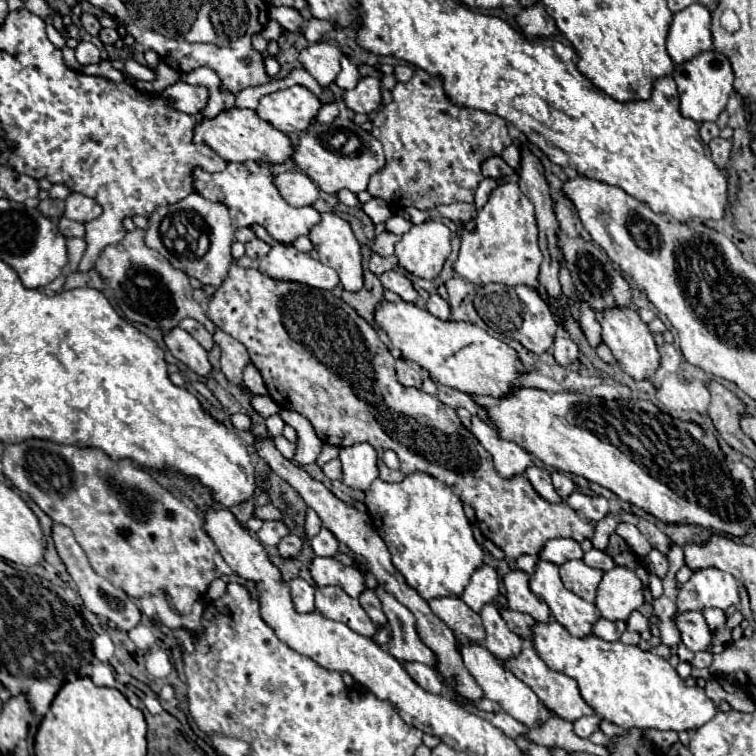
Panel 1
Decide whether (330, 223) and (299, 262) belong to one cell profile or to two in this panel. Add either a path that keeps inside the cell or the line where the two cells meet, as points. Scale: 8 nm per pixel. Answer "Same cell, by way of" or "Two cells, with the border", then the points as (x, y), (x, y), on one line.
Two cells, with the border (314, 254), (316, 255), (320, 263), (323, 263), (324, 265), (327, 265), (328, 267), (334, 269), (334, 271), (338, 274), (341, 286)

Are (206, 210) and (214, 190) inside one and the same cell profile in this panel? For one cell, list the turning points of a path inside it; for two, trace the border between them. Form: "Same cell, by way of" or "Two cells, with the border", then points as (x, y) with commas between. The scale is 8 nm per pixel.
Two cells, with the border (193, 192), (202, 195), (202, 197), (212, 201), (212, 203), (224, 205), (229, 213), (231, 224), (235, 228)

